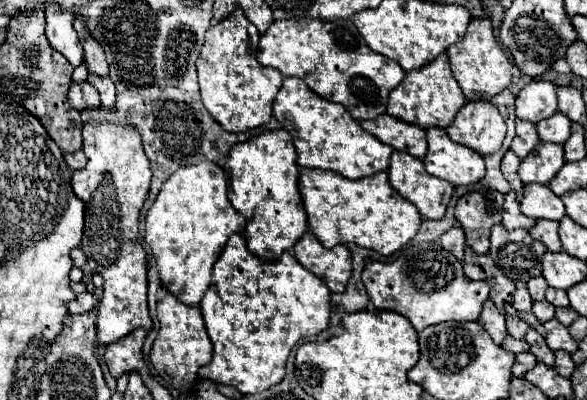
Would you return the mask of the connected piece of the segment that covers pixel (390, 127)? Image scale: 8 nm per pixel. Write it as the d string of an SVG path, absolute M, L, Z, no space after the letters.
M381 114L375 120L361 120L359 124L363 126L363 130L367 130L375 138L379 138L383 144L389 144L393 150L403 150L419 160L427 152L425 130L405 124L389 114Z

